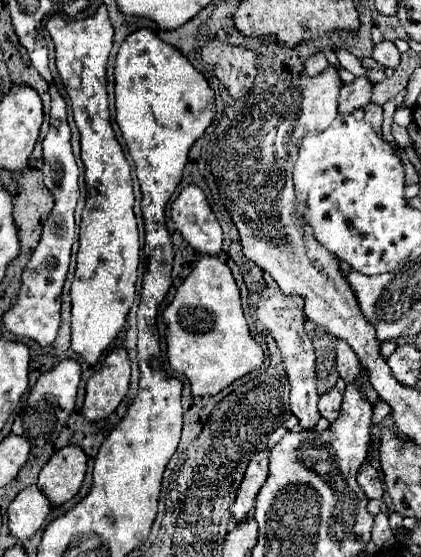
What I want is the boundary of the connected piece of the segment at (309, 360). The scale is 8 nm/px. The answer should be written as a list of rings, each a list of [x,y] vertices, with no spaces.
[[[266,284],[266,288],[260,292],[260,302],[258,302],[258,320],[268,328],[272,338],[276,340],[282,360],[284,360],[284,370],[290,382],[290,410],[292,414],[300,420],[300,424],[306,430],[312,430],[316,422],[320,420],[318,412],[318,392],[316,392],[316,354],[312,348],[310,338],[304,332],[304,312],[302,312],[302,300],[296,296],[284,296],[284,292],[274,284]]]

